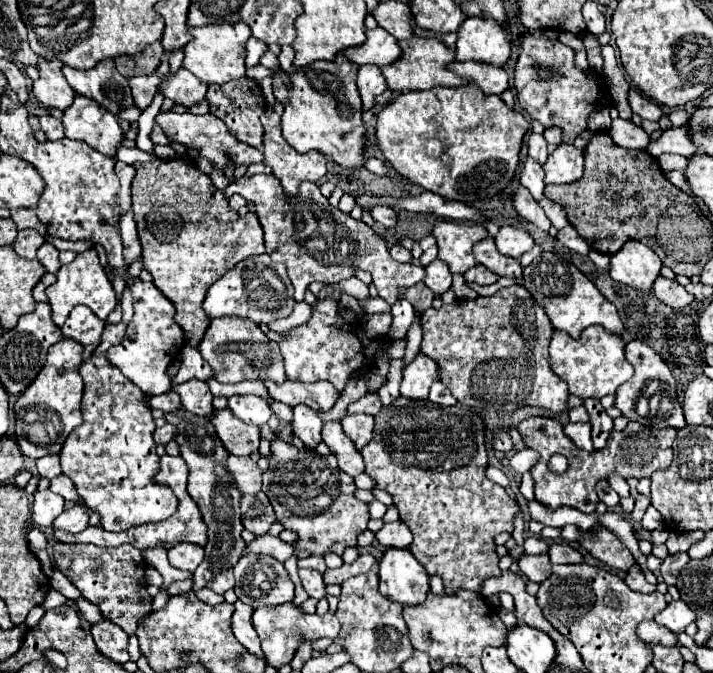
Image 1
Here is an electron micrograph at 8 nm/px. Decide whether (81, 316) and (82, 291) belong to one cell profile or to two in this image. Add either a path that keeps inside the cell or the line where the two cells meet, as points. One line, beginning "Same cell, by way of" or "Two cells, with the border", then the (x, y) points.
Two cells, with the border (61, 327), (67, 321), (67, 318), (69, 317), (71, 310), (73, 310), (73, 308), (76, 308), (78, 305), (88, 306), (101, 320), (105, 321)

